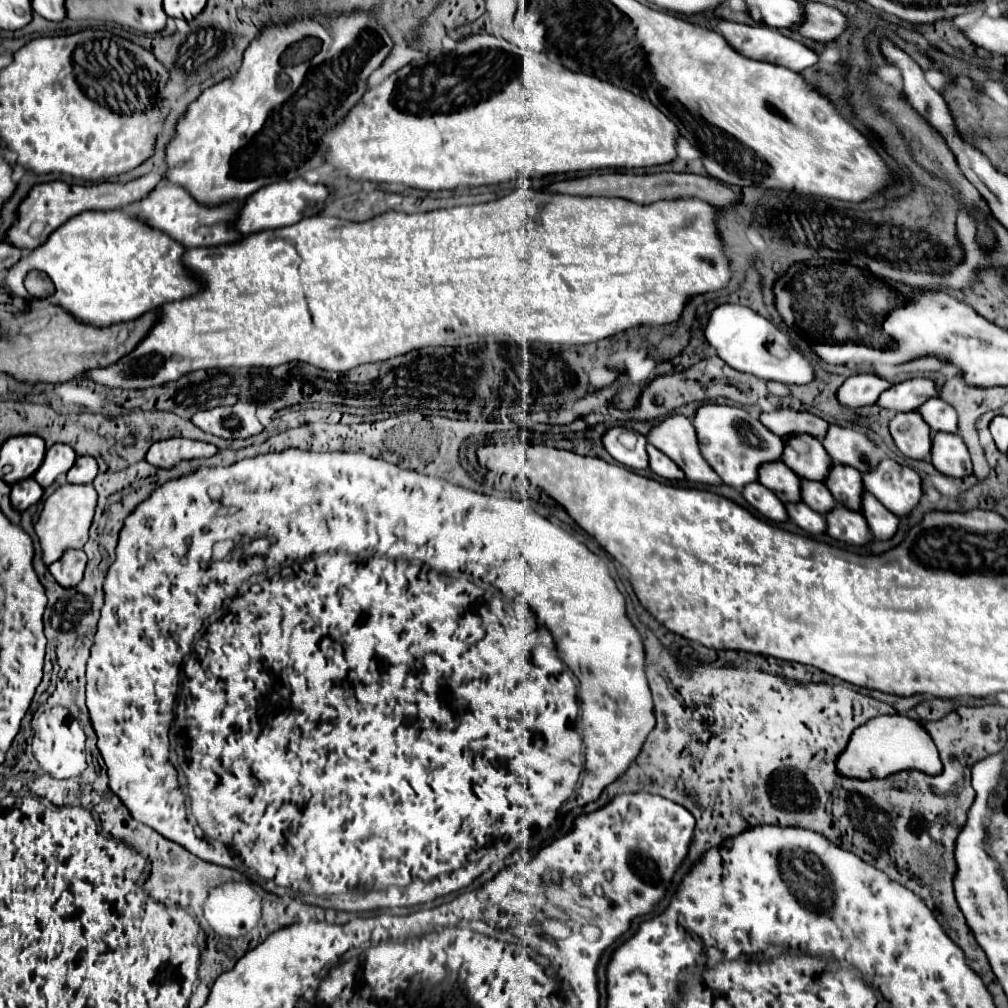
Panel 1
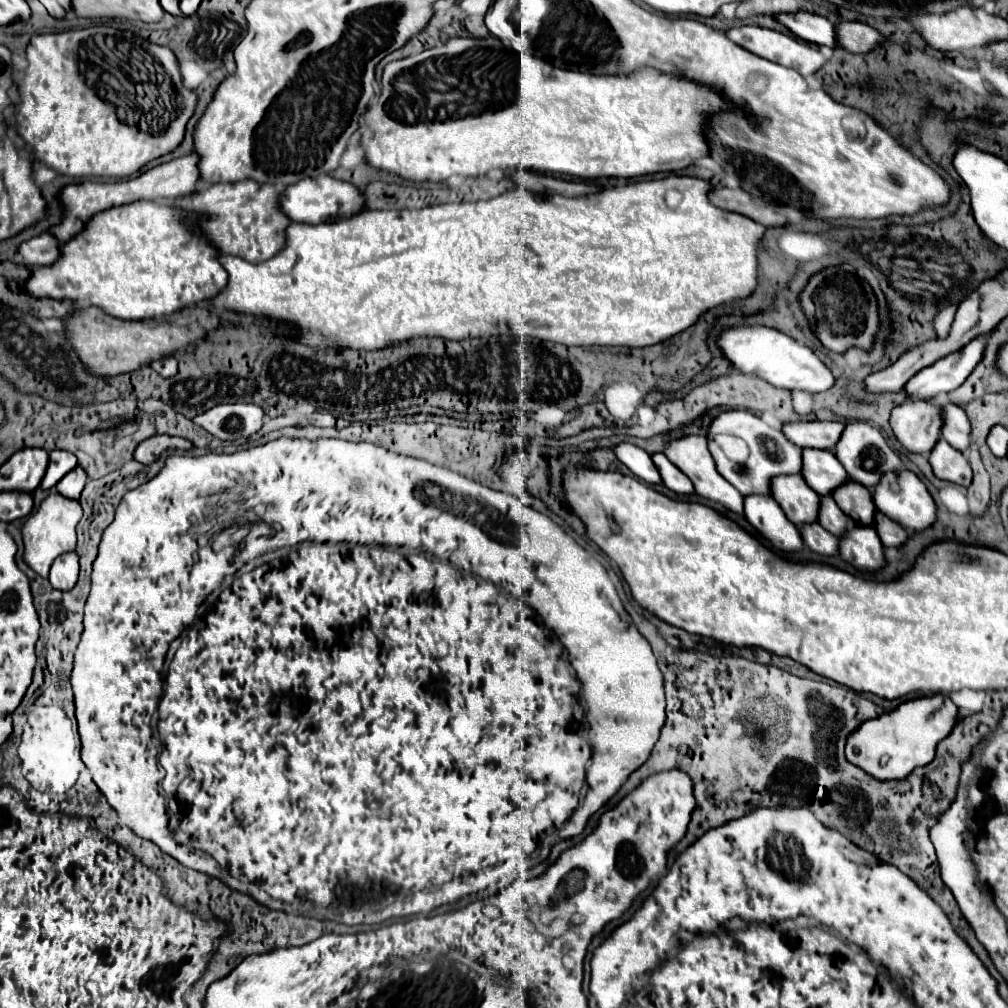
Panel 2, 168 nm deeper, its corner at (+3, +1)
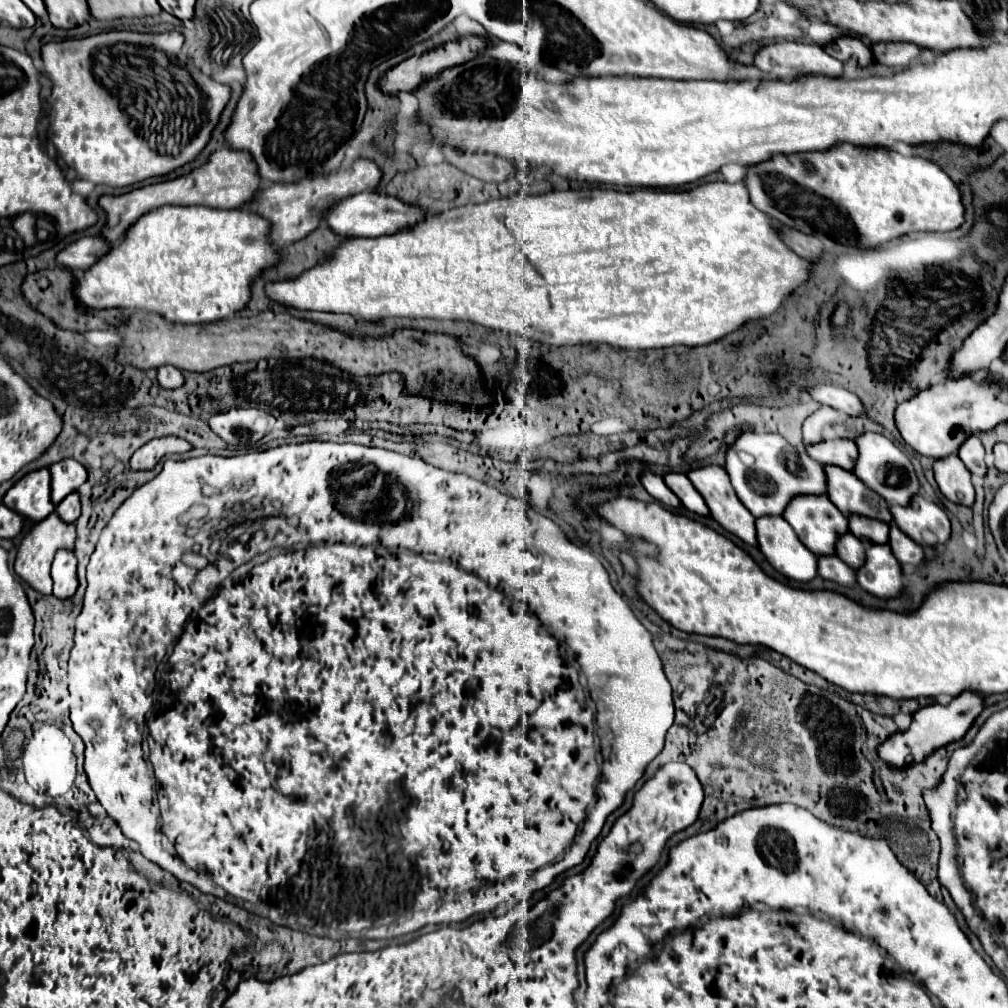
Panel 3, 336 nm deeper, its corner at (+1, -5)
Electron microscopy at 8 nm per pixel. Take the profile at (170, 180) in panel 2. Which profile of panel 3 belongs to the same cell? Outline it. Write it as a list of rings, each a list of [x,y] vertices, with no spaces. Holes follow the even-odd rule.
[[[218,148],[210,154],[208,162],[202,166],[194,168],[192,172],[178,176],[174,180],[158,182],[158,184],[148,184],[142,188],[136,188],[128,194],[120,196],[100,196],[98,204],[106,214],[106,228],[98,236],[102,236],[106,242],[120,242],[126,228],[136,222],[142,214],[166,206],[166,204],[178,204],[178,206],[208,206],[208,208],[240,208],[244,202],[252,202],[256,190],[260,186],[260,178],[256,172],[256,164],[248,152],[234,152],[224,148]]]

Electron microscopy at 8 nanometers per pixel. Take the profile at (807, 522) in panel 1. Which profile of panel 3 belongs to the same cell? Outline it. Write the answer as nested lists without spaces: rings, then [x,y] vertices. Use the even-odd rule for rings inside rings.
[[[836,554],[818,558],[818,574],[822,578],[832,580],[832,582],[842,584],[842,586],[856,584],[856,572],[846,562],[842,562]]]

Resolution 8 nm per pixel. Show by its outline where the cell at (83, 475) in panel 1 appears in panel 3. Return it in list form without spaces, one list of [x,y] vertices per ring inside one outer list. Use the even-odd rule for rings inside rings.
[[[70,492],[58,506],[56,512],[60,514],[60,518],[64,522],[76,522],[80,516],[80,494],[78,492]]]

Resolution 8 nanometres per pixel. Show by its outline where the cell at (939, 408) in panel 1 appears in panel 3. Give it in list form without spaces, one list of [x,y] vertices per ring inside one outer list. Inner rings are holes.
[[[968,436],[962,446],[958,448],[958,458],[964,462],[964,466],[976,474],[984,476],[986,474],[986,462],[984,462],[984,446],[978,440],[978,436]]]

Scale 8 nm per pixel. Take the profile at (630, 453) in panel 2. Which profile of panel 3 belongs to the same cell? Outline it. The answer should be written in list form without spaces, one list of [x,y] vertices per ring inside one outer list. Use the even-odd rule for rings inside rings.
[[[644,472],[642,474],[642,484],[648,490],[650,496],[654,496],[658,502],[666,504],[666,506],[680,506],[680,500],[676,498],[676,494],[664,484],[664,480],[652,472]]]

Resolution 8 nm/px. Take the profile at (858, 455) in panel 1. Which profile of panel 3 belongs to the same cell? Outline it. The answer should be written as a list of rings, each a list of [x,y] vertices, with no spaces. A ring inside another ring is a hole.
[[[864,432],[856,438],[858,446],[858,460],[854,466],[854,474],[876,494],[880,494],[888,504],[908,504],[910,496],[914,496],[920,490],[916,472],[912,462],[906,458],[902,450],[898,450],[886,436]]]

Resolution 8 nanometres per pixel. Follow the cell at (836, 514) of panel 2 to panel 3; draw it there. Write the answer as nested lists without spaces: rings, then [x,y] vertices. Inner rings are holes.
[[[844,532],[836,542],[836,556],[842,558],[850,568],[860,568],[864,560],[864,542],[858,540],[852,532]]]

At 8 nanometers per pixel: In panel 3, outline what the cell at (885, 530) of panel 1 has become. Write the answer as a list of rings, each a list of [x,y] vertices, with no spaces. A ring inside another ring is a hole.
[[[894,522],[890,524],[890,540],[888,540],[892,554],[896,556],[896,560],[900,564],[912,564],[912,566],[920,566],[920,562],[924,560],[924,550],[920,544],[916,544],[912,538],[908,538]]]

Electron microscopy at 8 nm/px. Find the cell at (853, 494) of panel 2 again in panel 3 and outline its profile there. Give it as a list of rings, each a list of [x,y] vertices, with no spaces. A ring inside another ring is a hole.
[[[850,514],[848,526],[850,526],[850,532],[854,532],[854,536],[864,540],[864,544],[886,544],[888,524],[884,524],[882,520],[860,516],[860,514]]]

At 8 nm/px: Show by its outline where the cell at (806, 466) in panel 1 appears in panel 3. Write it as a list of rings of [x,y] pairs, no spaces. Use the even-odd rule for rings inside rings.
[[[832,464],[824,466],[826,474],[826,496],[842,510],[844,514],[860,512],[870,518],[878,518],[890,522],[892,516],[888,512],[888,502],[882,500],[876,492],[866,488],[852,472],[844,468],[836,468]]]

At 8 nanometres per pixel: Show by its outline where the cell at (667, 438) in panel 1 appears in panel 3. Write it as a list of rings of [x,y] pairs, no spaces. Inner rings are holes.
[[[708,464],[702,468],[688,470],[686,474],[694,488],[702,494],[706,506],[710,508],[710,516],[728,532],[744,540],[746,544],[756,546],[754,536],[754,516],[746,510],[746,506],[738,500],[728,474],[722,466]]]

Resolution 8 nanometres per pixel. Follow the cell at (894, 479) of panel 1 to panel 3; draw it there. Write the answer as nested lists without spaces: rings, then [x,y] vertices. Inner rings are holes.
[[[914,494],[906,506],[890,506],[892,522],[922,546],[938,546],[950,538],[946,512],[922,494]]]

